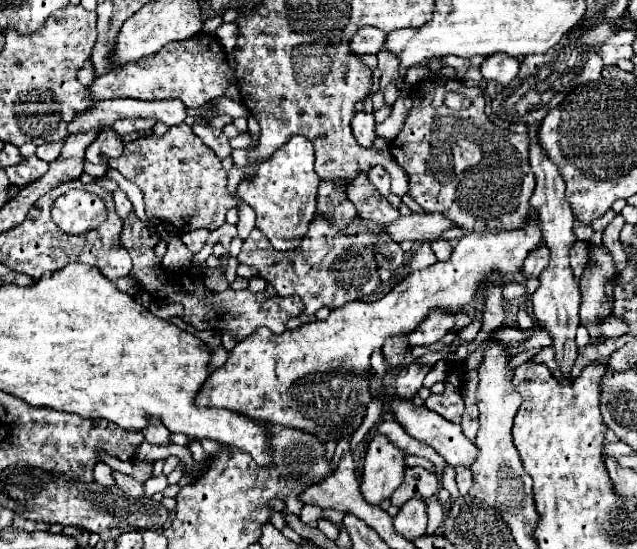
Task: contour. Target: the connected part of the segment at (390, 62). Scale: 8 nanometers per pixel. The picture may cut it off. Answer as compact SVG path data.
M382 48L378 52L378 68L382 72L380 78L380 90L386 90L386 86L392 80L398 80L398 56L390 56L390 52L386 52L386 48Z

